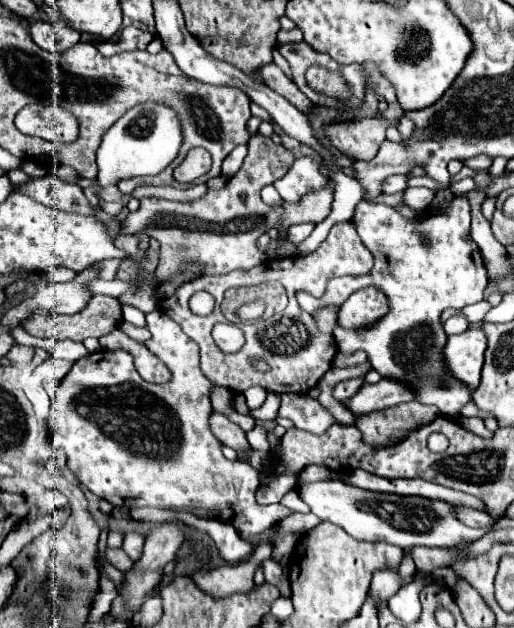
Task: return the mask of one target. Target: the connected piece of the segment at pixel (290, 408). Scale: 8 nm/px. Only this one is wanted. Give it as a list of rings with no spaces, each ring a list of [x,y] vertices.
[[[283,393],[281,395],[281,407],[279,407],[279,417],[289,417],[295,427],[307,429],[317,435],[335,423],[335,419],[319,405],[317,399],[305,397],[301,393]]]

